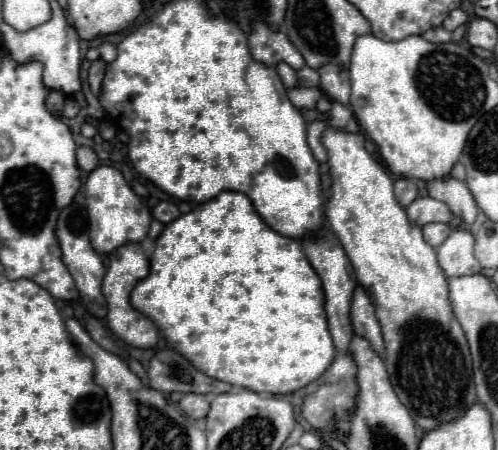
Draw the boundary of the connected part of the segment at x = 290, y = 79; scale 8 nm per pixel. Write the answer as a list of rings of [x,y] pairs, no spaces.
[[[278,65],[278,67],[276,67],[276,71],[278,71],[278,75],[280,75],[282,83],[284,83],[288,89],[296,87],[296,71],[294,71],[294,69],[290,69],[288,65]]]

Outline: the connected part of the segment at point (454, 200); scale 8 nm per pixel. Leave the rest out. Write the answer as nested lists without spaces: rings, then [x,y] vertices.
[[[446,177],[444,181],[426,183],[426,187],[428,187],[428,193],[432,199],[446,203],[450,207],[452,215],[462,219],[464,229],[472,227],[472,223],[476,221],[476,215],[478,215],[478,205],[464,181]]]

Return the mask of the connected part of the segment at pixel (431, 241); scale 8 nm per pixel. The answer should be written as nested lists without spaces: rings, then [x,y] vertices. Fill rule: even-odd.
[[[430,223],[430,225],[424,225],[422,231],[424,231],[426,243],[436,249],[438,245],[442,245],[442,241],[446,241],[446,237],[450,235],[452,229],[446,223]]]

